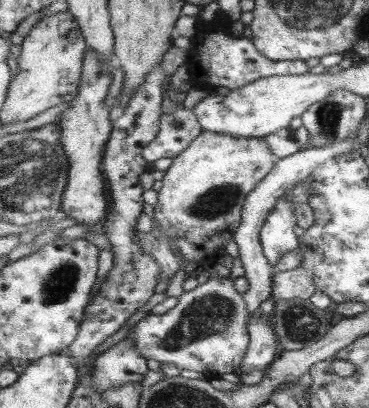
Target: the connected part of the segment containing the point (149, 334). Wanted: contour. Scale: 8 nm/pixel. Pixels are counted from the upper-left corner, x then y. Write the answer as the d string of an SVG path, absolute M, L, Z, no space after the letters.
M212 278L193 290L187 291L180 296L175 308L162 315L149 314L135 324L129 337L134 340L138 351L145 358L152 358L160 362L171 362L177 367L194 370L202 373L207 380L211 378L223 378L223 374L229 372L239 375L250 349L250 312L244 294L235 288L235 279Z

